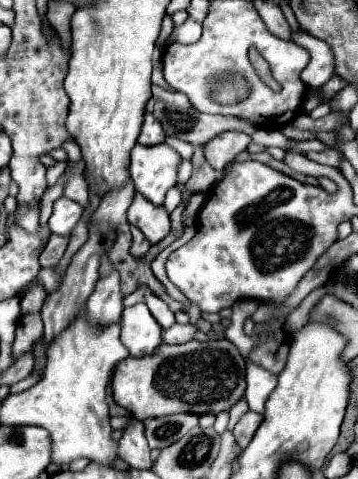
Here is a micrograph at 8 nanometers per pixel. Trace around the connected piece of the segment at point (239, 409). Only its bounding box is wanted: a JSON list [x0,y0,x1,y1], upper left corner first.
[227,397,249,431]

